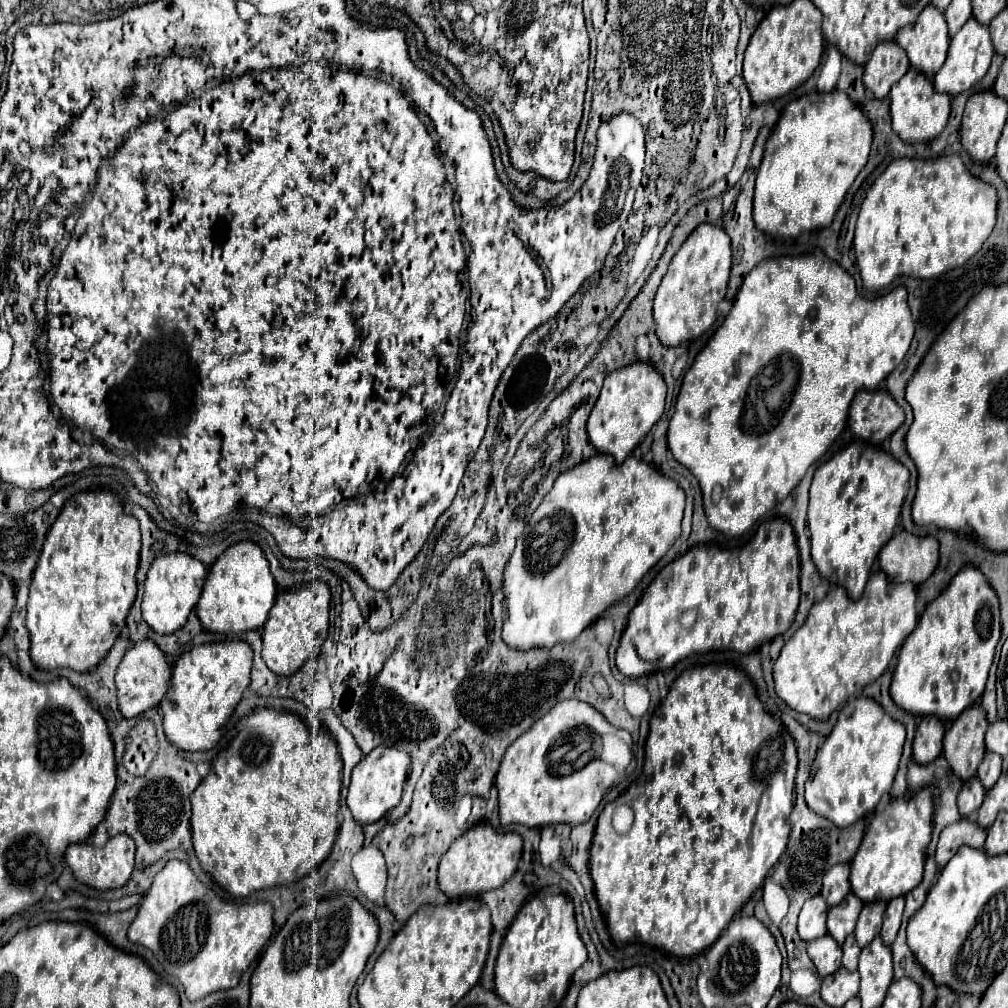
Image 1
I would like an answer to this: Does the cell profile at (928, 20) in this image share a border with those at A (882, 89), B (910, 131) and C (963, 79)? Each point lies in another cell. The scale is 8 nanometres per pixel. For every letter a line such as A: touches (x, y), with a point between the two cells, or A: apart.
A: touches (905, 52)
B: touches (921, 71)
C: touches (945, 58)

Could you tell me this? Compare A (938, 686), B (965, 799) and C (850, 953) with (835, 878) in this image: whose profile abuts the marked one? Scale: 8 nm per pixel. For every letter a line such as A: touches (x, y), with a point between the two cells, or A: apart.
A: apart
B: apart
C: apart

